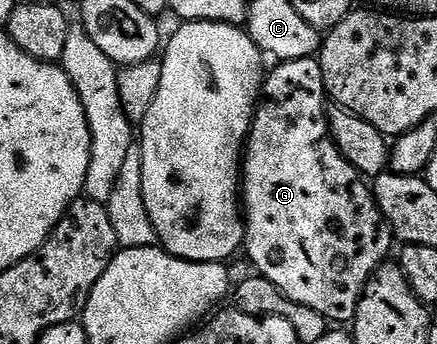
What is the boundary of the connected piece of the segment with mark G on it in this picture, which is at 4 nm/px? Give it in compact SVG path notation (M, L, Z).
M307 56L297 60L282 60L275 65L276 69L269 71L264 78L264 86L256 106L256 114L252 118L252 129L248 132L246 141L246 155L242 160L242 219L244 221L243 251L246 259L259 275L264 276L286 298L298 302L302 306L310 306L310 310L318 310L329 322L336 326L344 326L347 322L355 321L356 311L360 305L360 295L368 284L369 278L380 269L380 265L389 259L388 251L394 245L392 227L386 222L382 210L378 206L373 189L369 181L361 176L359 170L338 150L336 141L332 139L332 127L328 125L328 110L330 97L324 90L324 79L320 69L319 59Z

